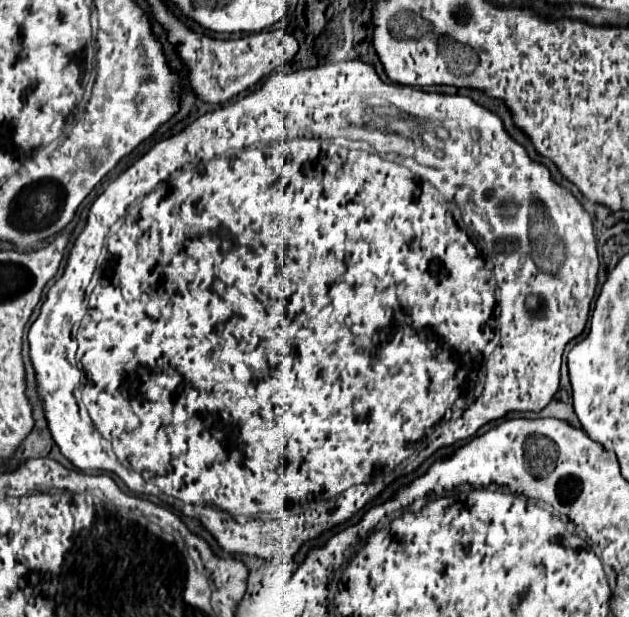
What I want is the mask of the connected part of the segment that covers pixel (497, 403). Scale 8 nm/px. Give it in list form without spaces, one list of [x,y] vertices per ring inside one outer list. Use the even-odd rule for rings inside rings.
[[[331,62],[331,63],[325,63],[325,64],[320,64],[320,65],[318,65],[318,66],[316,66],[316,67],[312,67],[312,68],[307,68],[307,70],[297,70],[297,72],[291,72],[291,74],[283,74],[283,72],[277,72],[277,74],[273,74],[273,76],[269,76],[269,78],[267,78],[267,80],[265,80],[265,82],[263,82],[263,86],[259,86],[259,88],[257,88],[257,90],[255,90],[255,92],[251,92],[251,94],[247,94],[247,96],[243,96],[243,98],[239,98],[239,100],[235,100],[235,102],[231,102],[231,104],[225,104],[225,106],[219,106],[219,108],[217,108],[217,110],[213,110],[213,112],[207,112],[207,114],[205,114],[205,116],[201,116],[201,118],[197,118],[197,120],[195,120],[195,122],[193,122],[193,124],[189,124],[189,126],[187,126],[187,128],[185,128],[185,130],[183,130],[183,132],[179,132],[179,134],[175,134],[175,136],[171,136],[171,138],[167,138],[167,140],[161,140],[161,142],[159,142],[159,144],[155,144],[155,146],[153,146],[153,148],[151,148],[151,150],[149,150],[149,152],[147,152],[147,154],[143,154],[143,156],[141,156],[141,158],[139,158],[139,160],[137,160],[137,162],[135,162],[135,164],[133,164],[133,166],[129,166],[129,168],[127,168],[127,170],[125,170],[125,172],[123,172],[123,174],[121,174],[121,176],[119,176],[119,178],[117,178],[117,180],[115,180],[115,182],[111,182],[111,184],[109,184],[109,186],[107,186],[107,188],[105,188],[105,192],[103,192],[103,194],[101,194],[101,196],[99,196],[99,198],[97,198],[97,200],[95,200],[95,204],[93,204],[93,206],[91,206],[91,212],[89,212],[89,220],[87,220],[87,224],[85,224],[85,230],[83,230],[83,232],[81,232],[81,236],[79,236],[79,238],[77,238],[77,242],[75,242],[75,246],[73,246],[73,250],[71,250],[71,254],[69,254],[69,260],[67,260],[67,268],[65,268],[65,272],[63,272],[63,276],[61,276],[61,278],[59,278],[59,280],[57,280],[57,282],[55,282],[55,284],[53,284],[53,286],[51,286],[51,288],[49,288],[49,292],[47,292],[47,298],[45,298],[45,302],[43,302],[43,306],[41,306],[41,314],[39,314],[39,318],[37,318],[37,320],[35,320],[35,322],[33,322],[33,324],[31,324],[31,328],[29,328],[29,346],[31,346],[31,352],[29,352],[29,354],[31,354],[31,362],[33,362],[33,368],[35,368],[35,372],[37,372],[37,382],[39,382],[39,394],[41,394],[41,398],[43,398],[43,404],[45,404],[45,416],[47,416],[47,422],[49,422],[49,430],[51,430],[51,436],[53,436],[53,440],[55,440],[55,444],[57,444],[57,446],[59,446],[59,450],[61,450],[61,454],[63,454],[63,456],[65,456],[65,458],[67,458],[67,460],[69,460],[69,462],[71,462],[71,464],[73,464],[73,466],[75,466],[75,468],[79,468],[79,470],[83,470],[83,472],[95,472],[95,470],[105,470],[105,472],[115,472],[115,474],[117,474],[117,476],[119,476],[119,478],[121,478],[121,480],[123,480],[123,482],[125,482],[125,484],[127,484],[127,486],[129,486],[129,488],[131,488],[131,491],[132,491],[132,492],[134,492],[134,493],[139,493],[139,494],[153,494],[153,496],[159,496],[159,498],[161,498],[161,500],[162,500],[162,501],[163,501],[163,502],[164,502],[164,503],[165,503],[165,504],[167,504],[167,505],[169,505],[169,506],[171,506],[171,507],[173,507],[173,508],[174,508],[174,509],[175,509],[175,510],[176,510],[176,511],[179,511],[179,512],[180,512],[180,513],[181,513],[181,514],[183,514],[183,515],[185,515],[185,516],[190,516],[190,517],[193,517],[193,514],[197,514],[197,520],[199,520],[199,522],[201,522],[201,524],[203,524],[203,528],[205,528],[205,530],[207,530],[207,532],[211,532],[211,536],[213,536],[213,538],[215,538],[215,540],[217,540],[217,542],[219,542],[219,546],[221,546],[221,548],[223,548],[223,550],[225,550],[225,552],[227,552],[227,554],[249,554],[249,556],[257,556],[257,558],[263,558],[263,560],[267,560],[267,562],[275,562],[275,560],[277,560],[277,558],[279,558],[279,556],[285,556],[285,558],[293,558],[293,556],[295,556],[295,554],[297,554],[297,552],[299,552],[299,548],[301,548],[301,546],[303,546],[303,544],[305,544],[305,542],[309,542],[309,540],[315,540],[315,538],[319,538],[319,536],[321,536],[321,534],[323,534],[323,532],[327,532],[327,530],[331,530],[331,528],[333,528],[333,526],[339,526],[339,524],[343,524],[343,522],[347,522],[347,520],[349,520],[349,518],[351,518],[351,516],[353,516],[353,514],[357,514],[357,512],[359,512],[359,510],[361,510],[361,508],[363,508],[363,506],[365,506],[365,504],[367,504],[367,502],[369,502],[369,500],[375,500],[375,498],[377,498],[377,496],[379,496],[379,494],[380,494],[380,493],[381,493],[381,492],[382,492],[382,490],[383,490],[383,489],[384,489],[384,488],[385,488],[385,486],[386,486],[386,485],[387,485],[387,483],[385,483],[385,482],[384,482],[384,481],[380,481],[380,480],[376,480],[376,482],[374,482],[374,481],[372,481],[372,482],[370,482],[370,483],[369,483],[369,476],[371,476],[371,480],[375,480],[375,478],[377,478],[377,476],[383,476],[383,474],[385,474],[385,472],[389,472],[389,470],[395,470],[395,466],[399,466],[399,464],[401,464],[401,462],[403,462],[403,460],[407,460],[407,458],[408,458],[408,457],[409,457],[409,456],[410,456],[410,455],[409,455],[409,454],[411,454],[411,456],[413,456],[413,460],[411,460],[411,472],[413,472],[413,470],[417,470],[417,468],[419,468],[419,466],[421,466],[421,464],[423,464],[423,462],[425,462],[425,460],[427,460],[427,458],[429,458],[429,456],[433,456],[433,454],[435,454],[435,452],[437,452],[437,450],[439,450],[439,448],[445,448],[445,446],[451,446],[451,444],[455,444],[455,442],[459,442],[459,440],[465,440],[465,438],[471,438],[471,436],[473,436],[473,434],[477,434],[477,430],[479,430],[479,428],[481,428],[481,426],[485,426],[485,424],[489,424],[489,422],[493,422],[493,420],[497,420],[497,418],[503,418],[503,416],[505,416],[505,414],[509,414],[509,412],[541,412],[541,410],[543,410],[543,408],[545,408],[545,406],[547,406],[547,404],[549,404],[549,402],[551,402],[551,400],[553,400],[553,396],[555,396],[555,394],[557,394],[557,390],[559,390],[559,368],[561,368],[561,356],[563,356],[563,352],[565,352],[565,346],[567,346],[567,344],[569,344],[569,342],[571,342],[571,340],[573,340],[573,338],[577,338],[577,336],[579,336],[579,334],[581,334],[581,332],[583,332],[583,330],[585,330],[585,324],[587,324],[587,316],[589,316],[589,308],[591,308],[591,300],[593,300],[593,296],[595,296],[595,288],[597,288],[597,274],[599,274],[599,260],[597,260],[597,250],[595,250],[595,236],[593,236],[593,224],[591,224],[591,216],[589,216],[589,214],[587,214],[587,212],[585,212],[585,210],[583,210],[583,206],[581,206],[581,204],[579,204],[579,202],[577,202],[577,200],[575,200],[575,196],[573,196],[573,194],[571,194],[571,192],[569,192],[569,190],[565,190],[565,188],[563,188],[563,186],[559,186],[559,184],[555,184],[555,182],[553,182],[553,180],[551,180],[551,174],[549,174],[549,170],[547,170],[547,168],[545,168],[545,166],[543,166],[543,164],[539,164],[539,162],[533,162],[533,160],[531,160],[531,158],[529,158],[529,156],[527,156],[527,152],[525,152],[525,148],[523,148],[523,146],[519,146],[519,144],[517,144],[517,142],[515,142],[515,140],[513,140],[513,138],[511,138],[511,136],[509,136],[509,134],[507,134],[507,132],[505,132],[505,128],[503,128],[503,122],[501,122],[501,118],[499,118],[499,116],[497,116],[497,114],[493,114],[493,112],[489,112],[489,110],[487,110],[487,108],[483,108],[483,106],[479,106],[479,104],[475,104],[475,102],[473,102],[473,100],[471,100],[471,98],[467,98],[467,96],[461,96],[461,94],[437,94],[437,92],[425,92],[425,90],[419,90],[419,88],[411,88],[411,86],[401,86],[401,84],[385,84],[385,82],[381,82],[381,78],[379,78],[379,76],[377,76],[377,74],[375,74],[375,72],[373,72],[373,66],[365,66],[365,64],[357,64],[357,66],[355,66],[355,62]],[[369,104],[371,104],[371,106],[373,106],[373,112],[383,112],[383,110],[399,110],[399,114],[381,114],[381,130],[373,130],[373,134],[377,134],[377,138],[381,138],[381,146],[385,146],[385,152],[401,152],[401,154],[403,154],[403,156],[409,156],[409,158],[433,158],[433,168],[437,168],[437,170],[441,170],[441,172],[443,172],[443,174],[445,174],[445,178],[443,178],[443,182],[441,182],[441,184],[439,184],[439,186],[435,186],[435,184],[433,184],[433,182],[429,182],[429,180],[423,180],[423,178],[417,178],[417,176],[415,176],[415,174],[413,174],[413,172],[411,172],[411,170],[407,170],[407,168],[405,168],[405,166],[401,166],[401,164],[397,164],[397,162],[387,162],[387,160],[383,160],[383,158],[379,158],[379,156],[375,156],[375,154],[361,154],[361,152],[359,152],[359,154],[357,154],[357,152],[351,152],[351,150],[343,150],[343,152],[345,152],[345,154],[339,154],[339,152],[341,152],[341,150],[339,150],[339,146],[335,146],[335,144],[333,144],[333,140],[335,140],[335,138],[337,138],[337,136],[345,136],[345,138],[347,138],[347,128],[357,128],[357,126],[361,126],[361,122],[363,122],[363,120],[361,120],[361,116],[363,116],[363,110],[365,110],[365,112],[369,112]],[[545,202],[549,202],[549,216],[551,216],[551,220],[553,220],[553,224],[555,224],[555,228],[557,228],[557,234],[559,234],[559,238],[561,238],[561,242],[563,242],[563,244],[565,244],[565,260],[563,260],[563,264],[561,264],[561,268],[559,268],[559,270],[557,270],[557,274],[549,274],[549,272],[543,272],[543,270],[539,270],[539,268],[537,268],[537,266],[535,266],[535,262],[533,262],[533,258],[531,258],[531,240],[529,240],[529,208],[531,208],[531,206],[545,206]],[[109,236],[111,236],[111,238],[109,238],[109,252],[107,252],[107,248],[106,248],[106,247],[103,247],[103,244],[104,244],[104,245],[105,245],[105,244],[106,244],[106,242],[107,242],[107,238],[108,238],[108,237],[109,237]],[[483,246],[485,246],[485,248],[487,248],[487,252],[493,252],[493,256],[491,256],[491,258],[489,258],[489,256],[487,256],[487,252],[485,252],[485,250],[483,250]],[[102,265],[103,265],[103,274],[101,274],[101,278],[99,278],[99,282],[97,282],[97,286],[95,286],[95,288],[93,288],[93,292],[91,292],[91,294],[89,294],[89,302],[87,302],[87,304],[85,304],[85,299],[86,299],[86,291],[87,291],[87,287],[88,287],[88,286],[89,286],[89,284],[90,284],[90,282],[91,282],[91,279],[92,279],[92,277],[93,277],[93,274],[94,274],[94,271],[96,271],[96,270],[97,270],[97,269],[99,269],[99,268],[100,268],[100,267],[101,267],[101,266],[102,266]],[[529,294],[531,294],[531,296],[537,296],[537,298],[539,298],[539,310],[529,310],[529,308],[527,308],[527,306],[525,306],[525,300],[527,300],[527,296],[529,296]],[[479,386],[483,386],[483,390],[481,390],[481,396],[479,396],[479,398],[477,398],[477,400],[475,400],[475,402],[473,402],[473,404],[471,404],[471,406],[469,406],[469,408],[467,408],[467,410],[465,410],[465,406],[467,406],[467,404],[469,404],[469,402],[471,402],[471,400],[473,400],[473,396],[475,396],[475,388],[479,388]],[[455,408],[463,408],[463,410],[465,410],[465,412],[463,412],[463,416],[461,416],[461,418],[457,418],[457,420],[453,420],[453,422],[451,422],[451,418],[453,418],[453,412],[455,412]],[[447,422],[451,422],[451,424],[449,424],[449,426],[447,426],[447,430],[449,430],[449,434],[451,434],[451,436],[449,436],[449,440],[447,440],[447,442],[437,442],[437,444],[435,444],[435,446],[433,446],[433,448],[429,448],[429,450],[421,450],[421,448],[417,448],[417,446],[419,446],[419,442],[421,442],[421,440],[423,440],[423,438],[425,438],[425,436],[427,436],[427,438],[431,438],[431,430],[433,430],[433,426],[437,426],[437,428],[441,428],[441,426],[445,426],[445,424],[447,424]],[[235,432],[239,432],[239,438],[241,438],[241,440],[243,440],[243,442],[241,442],[241,440],[239,440],[239,442],[235,442],[235,446],[237,446],[237,450],[231,450],[231,438],[233,438],[233,434],[235,434]],[[207,506],[211,506],[211,508],[215,508],[215,512],[213,512],[213,514],[207,514]],[[259,514],[277,514],[277,520],[263,520],[263,518],[259,518]],[[233,516],[251,516],[251,518],[247,518],[247,520],[245,520],[245,526],[243,526],[243,524],[239,524],[239,522],[237,522],[237,520],[235,520],[235,518],[233,518]]]

